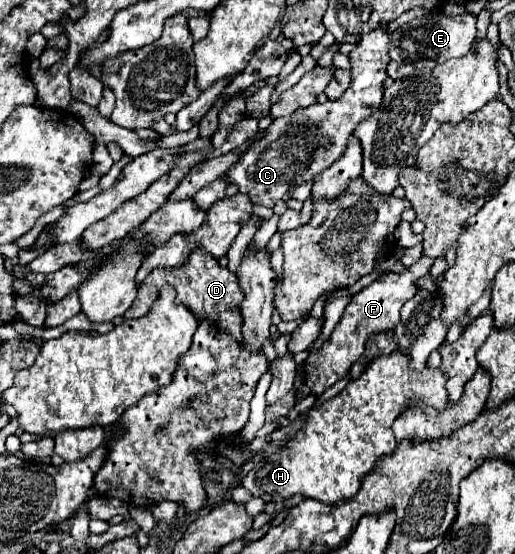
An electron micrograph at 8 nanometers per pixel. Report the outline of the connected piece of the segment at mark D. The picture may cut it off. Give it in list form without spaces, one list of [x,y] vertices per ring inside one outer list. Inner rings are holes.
[[[196,249],[184,267],[166,269],[164,273],[166,281],[176,289],[178,299],[194,313],[198,321],[208,319],[218,329],[227,331],[236,341],[243,341],[243,319],[239,307],[244,295],[238,285],[238,277],[234,273],[230,273],[226,267],[220,267],[218,261],[202,249]]]

